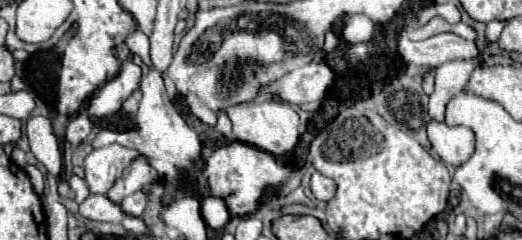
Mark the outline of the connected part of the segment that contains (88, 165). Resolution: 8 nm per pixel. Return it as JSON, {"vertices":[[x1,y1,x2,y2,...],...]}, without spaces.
{"vertices":[[108,145,102,149,94,149,84,159,84,171,86,171,84,179,90,187,90,193,104,195,122,175,122,171,138,157,142,157,142,153,122,145]]}

